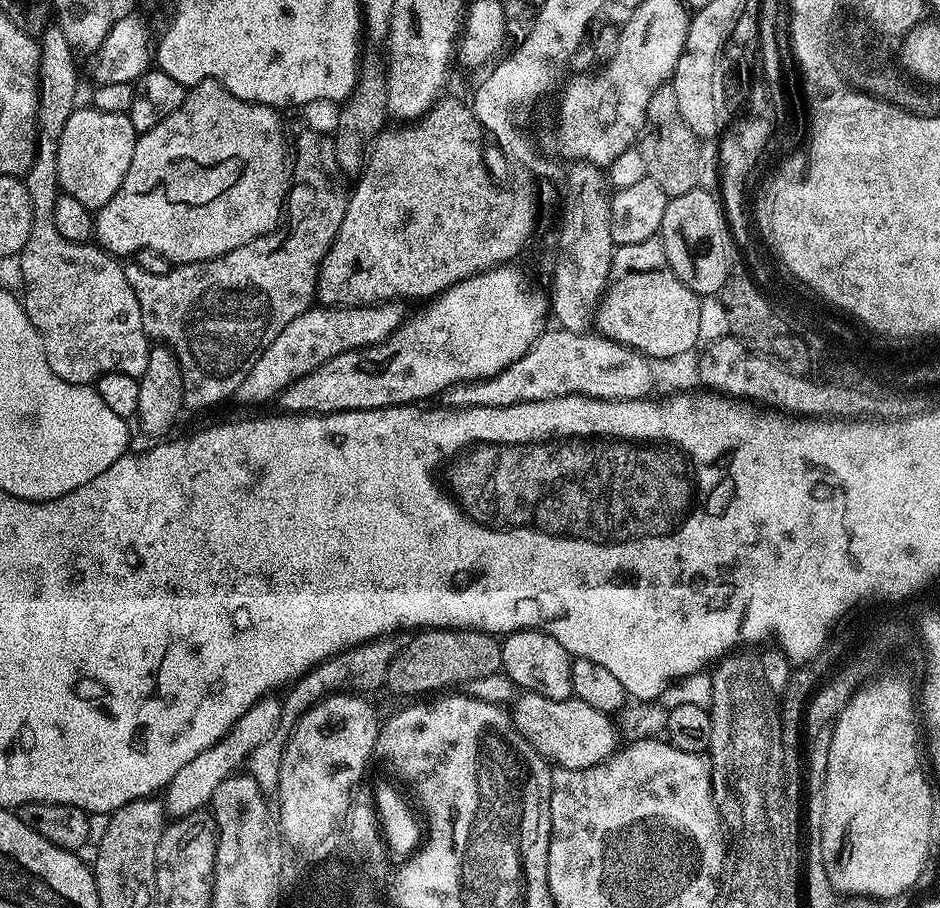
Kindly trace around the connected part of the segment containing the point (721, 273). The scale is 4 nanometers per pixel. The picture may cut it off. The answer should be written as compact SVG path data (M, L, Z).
M701 186L681 196L673 196L662 214L662 226L658 239L666 250L666 258L678 274L678 278L691 292L703 298L715 296L723 290L723 284L730 274L734 243L724 205L715 191L707 192Z

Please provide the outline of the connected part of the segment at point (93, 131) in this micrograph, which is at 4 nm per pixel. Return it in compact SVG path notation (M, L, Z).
M91 106L77 107L70 118L66 118L66 126L62 126L62 138L56 143L56 179L59 187L67 195L78 198L82 206L93 210L106 206L106 202L114 198L118 186L122 186L126 170L130 170L130 158L134 158L137 135L134 122L130 122L127 112L110 114Z

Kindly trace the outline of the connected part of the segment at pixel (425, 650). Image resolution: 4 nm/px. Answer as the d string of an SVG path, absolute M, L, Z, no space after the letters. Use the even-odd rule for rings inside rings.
M430 628L417 631L413 636L416 637L405 648L403 645L397 651L394 662L390 662L387 691L432 694L443 690L456 690L466 682L474 682L474 678L486 678L486 674L494 674L502 669L501 641L493 633L481 632L478 628Z

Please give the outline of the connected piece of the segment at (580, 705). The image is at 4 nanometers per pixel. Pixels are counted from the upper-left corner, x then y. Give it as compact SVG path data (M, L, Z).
M524 692L515 697L510 717L512 725L520 731L522 738L526 738L530 747L557 768L578 770L603 764L618 748L618 733L609 713L594 710L594 706L586 706L586 702L575 698L551 700Z

